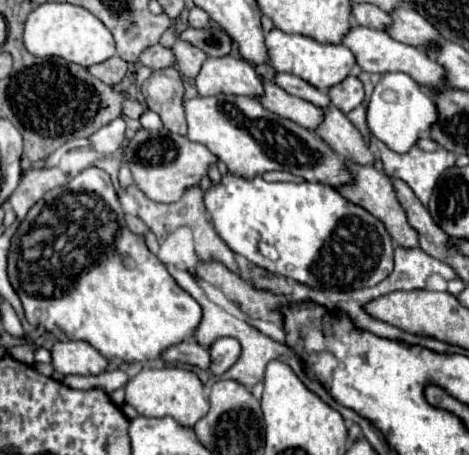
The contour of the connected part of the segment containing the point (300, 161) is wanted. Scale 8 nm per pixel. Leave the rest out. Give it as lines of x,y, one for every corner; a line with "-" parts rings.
217,95
185,99
185,115
189,125
187,137
205,145
239,177
251,179
273,169
285,169
293,175
301,175
305,181
325,183
335,189
355,181
355,177
347,173
347,163
317,133
267,111
249,97

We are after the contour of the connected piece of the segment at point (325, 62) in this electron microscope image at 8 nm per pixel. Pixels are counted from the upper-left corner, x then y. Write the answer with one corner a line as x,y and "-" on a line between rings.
271,29
267,33
265,45
267,45
267,53
269,53
269,65
275,71
297,75
319,91
327,91
333,85
341,83
351,73
351,69
355,65
355,57
345,45
323,45
311,37
289,35
279,29

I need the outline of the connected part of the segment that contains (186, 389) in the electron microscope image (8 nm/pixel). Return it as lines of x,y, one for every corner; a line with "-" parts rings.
165,365
165,367
145,367
141,369
135,377
129,379
127,387
125,387
125,401
129,405
133,405
139,415
143,417
173,417
175,421
179,421
185,427
193,427
209,409
209,399
205,395
203,383
199,381
199,377
183,367
177,365

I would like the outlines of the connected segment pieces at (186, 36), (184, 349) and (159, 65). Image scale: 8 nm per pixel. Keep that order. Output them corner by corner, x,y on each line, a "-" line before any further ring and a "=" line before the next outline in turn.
217,25
211,27
209,31
187,27
179,35
179,39
187,41
189,45
195,45
197,49
203,49
209,57
225,57
225,55
229,55
231,45
233,45
231,37
223,29
219,29
=
193,339
181,341
179,345
171,345
161,353
161,359
165,363
189,363
197,365
201,369
209,367
209,351
201,345
197,345
=
157,43
141,53
141,63
149,69
165,69
175,65
175,55
171,53
171,49

